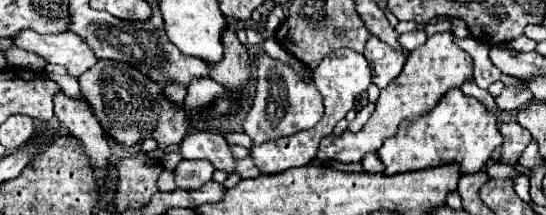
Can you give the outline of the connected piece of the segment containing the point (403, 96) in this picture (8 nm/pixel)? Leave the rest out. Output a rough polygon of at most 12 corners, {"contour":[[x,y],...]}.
{"contour":[[451,31],[407,55],[359,133],[325,137],[319,165],[363,161],[403,119],[473,77]]}

